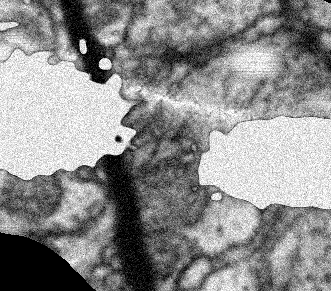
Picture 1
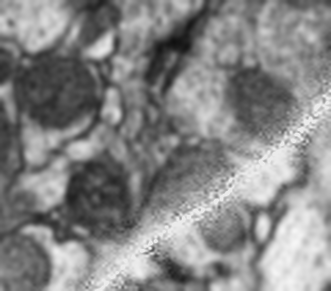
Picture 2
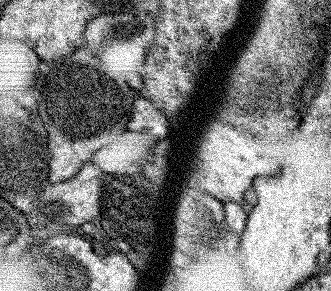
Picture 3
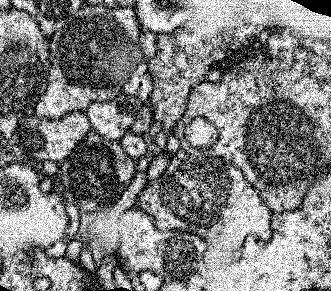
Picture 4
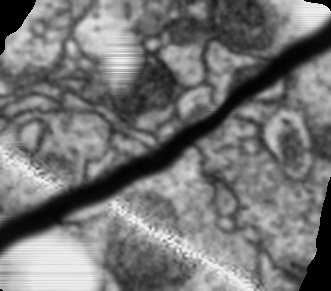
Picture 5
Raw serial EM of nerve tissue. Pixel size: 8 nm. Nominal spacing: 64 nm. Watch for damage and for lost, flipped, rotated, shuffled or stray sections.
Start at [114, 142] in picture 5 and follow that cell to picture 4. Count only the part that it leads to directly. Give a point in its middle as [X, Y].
[156, 169]

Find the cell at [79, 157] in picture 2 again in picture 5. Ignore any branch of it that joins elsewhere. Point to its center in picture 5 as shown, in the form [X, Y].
[194, 107]

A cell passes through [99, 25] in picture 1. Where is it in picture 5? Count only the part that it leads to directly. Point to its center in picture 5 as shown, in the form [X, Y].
[288, 138]

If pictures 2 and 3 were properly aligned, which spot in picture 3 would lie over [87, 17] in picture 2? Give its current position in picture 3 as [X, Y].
[105, 23]

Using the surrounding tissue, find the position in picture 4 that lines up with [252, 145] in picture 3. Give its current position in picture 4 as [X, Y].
[262, 207]

